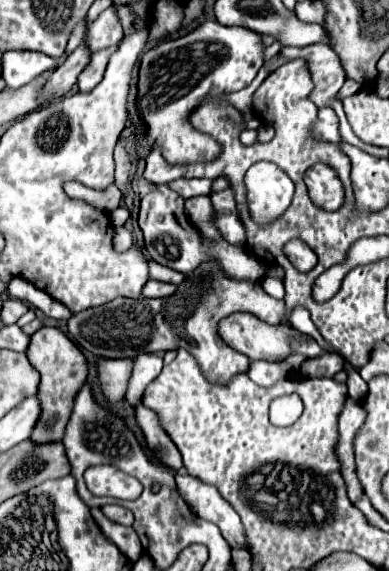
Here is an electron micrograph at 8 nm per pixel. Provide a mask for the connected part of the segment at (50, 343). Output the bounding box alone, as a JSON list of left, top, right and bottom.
[26,327,88,443]

